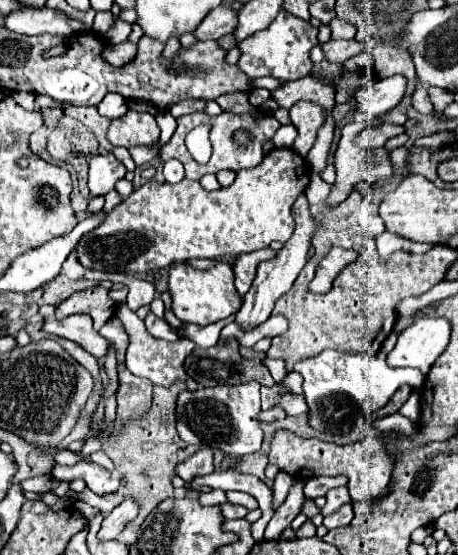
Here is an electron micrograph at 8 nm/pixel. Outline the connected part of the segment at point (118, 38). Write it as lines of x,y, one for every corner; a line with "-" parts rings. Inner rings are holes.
116,19
116,21
114,21
114,25
110,27
110,31
102,35
102,41
104,41
104,43
108,43
108,45
122,43
122,41
126,41
126,39
128,39
130,31
132,31
132,25
130,25
130,23

